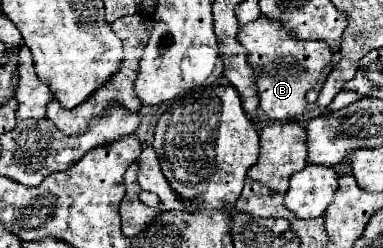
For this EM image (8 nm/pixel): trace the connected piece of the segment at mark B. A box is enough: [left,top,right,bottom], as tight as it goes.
[239,16,331,120]

